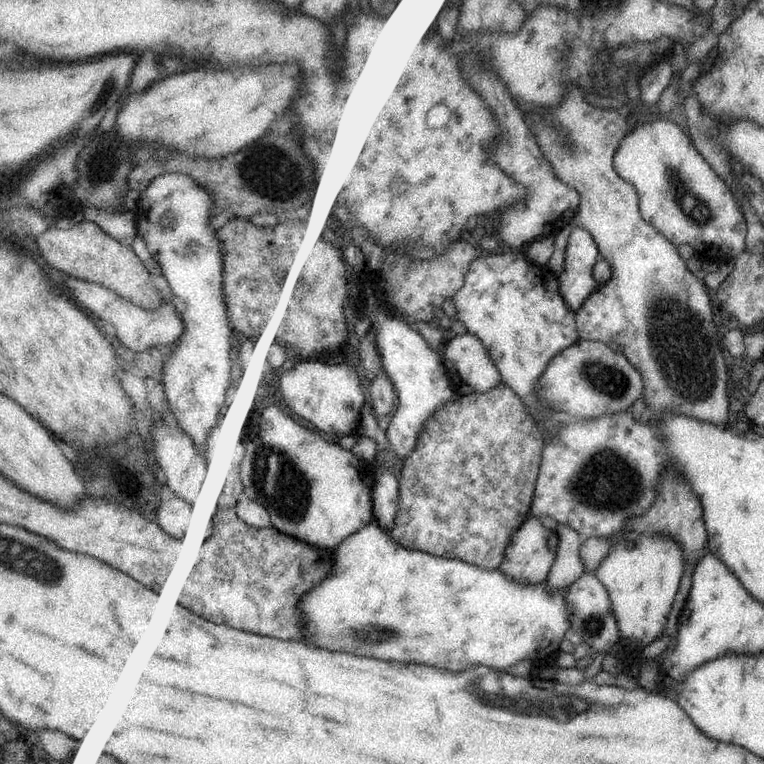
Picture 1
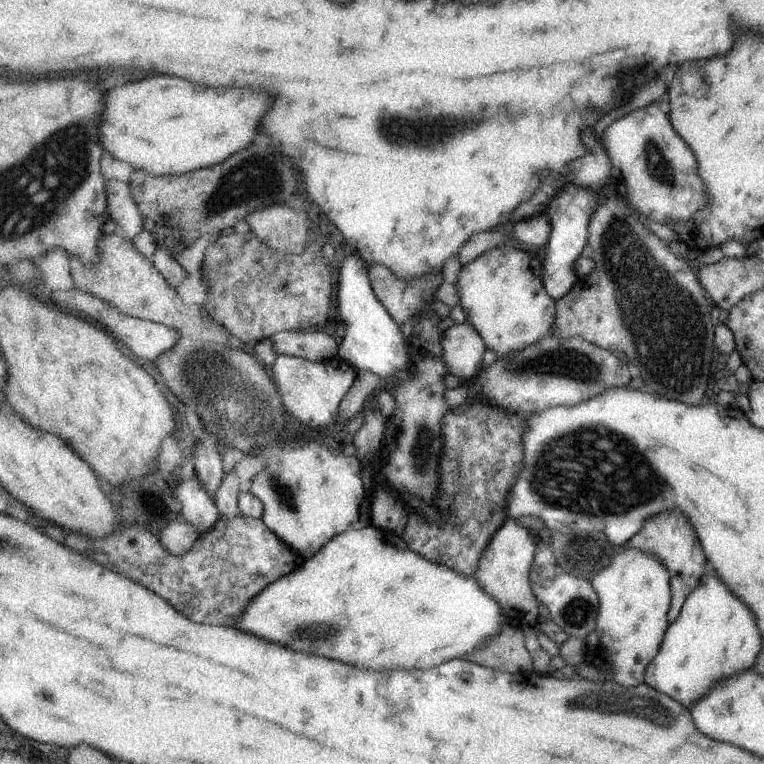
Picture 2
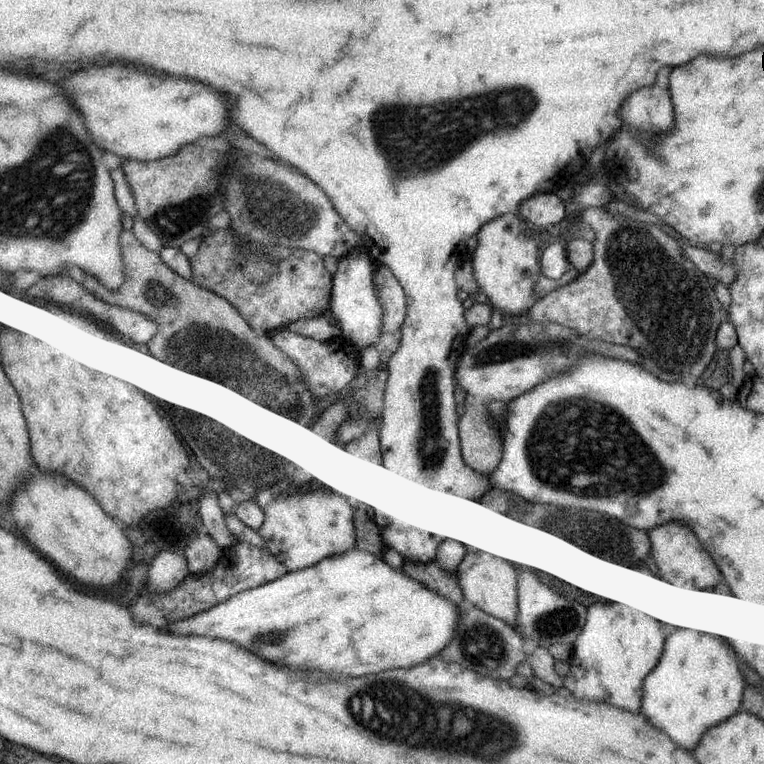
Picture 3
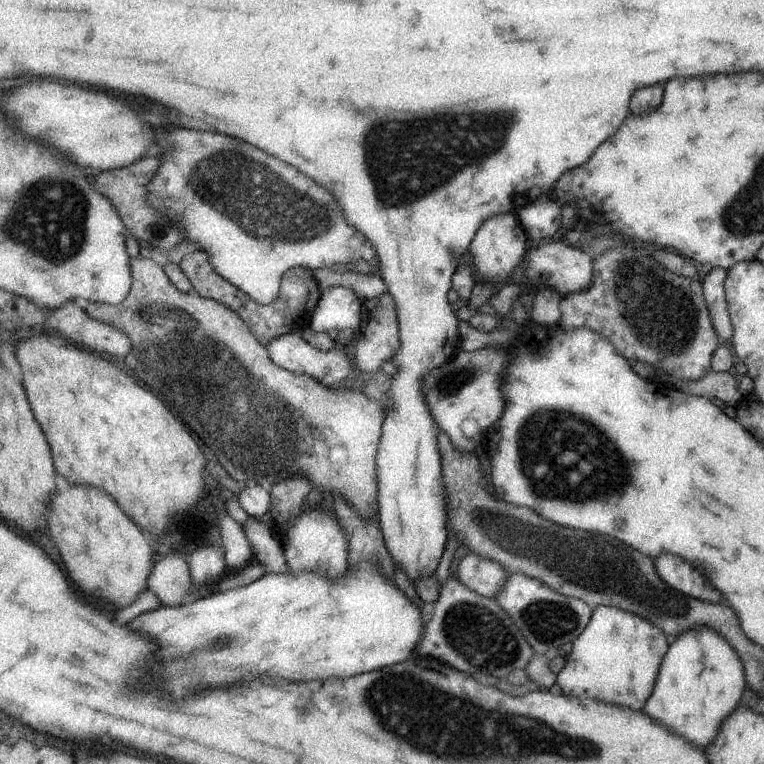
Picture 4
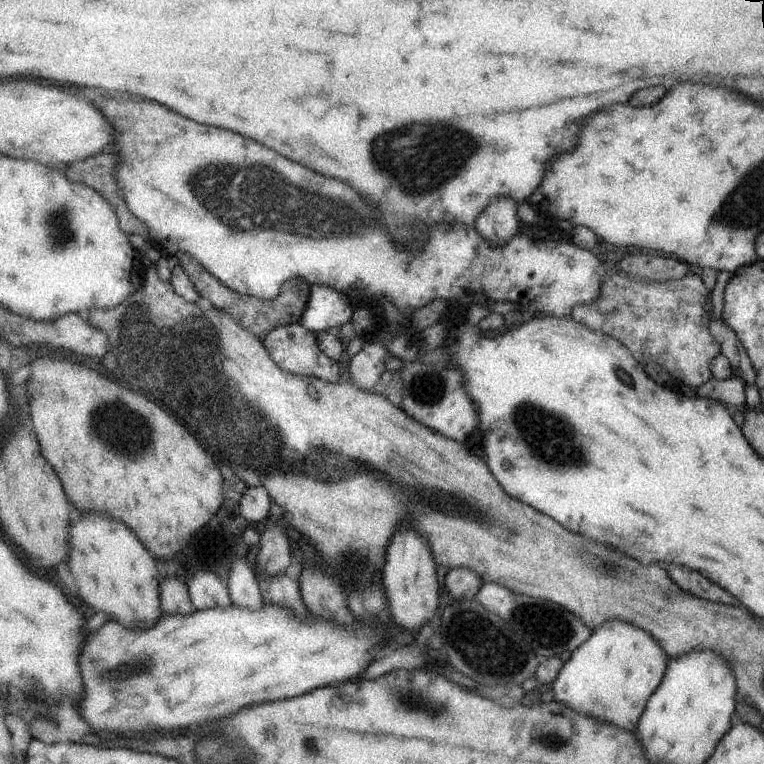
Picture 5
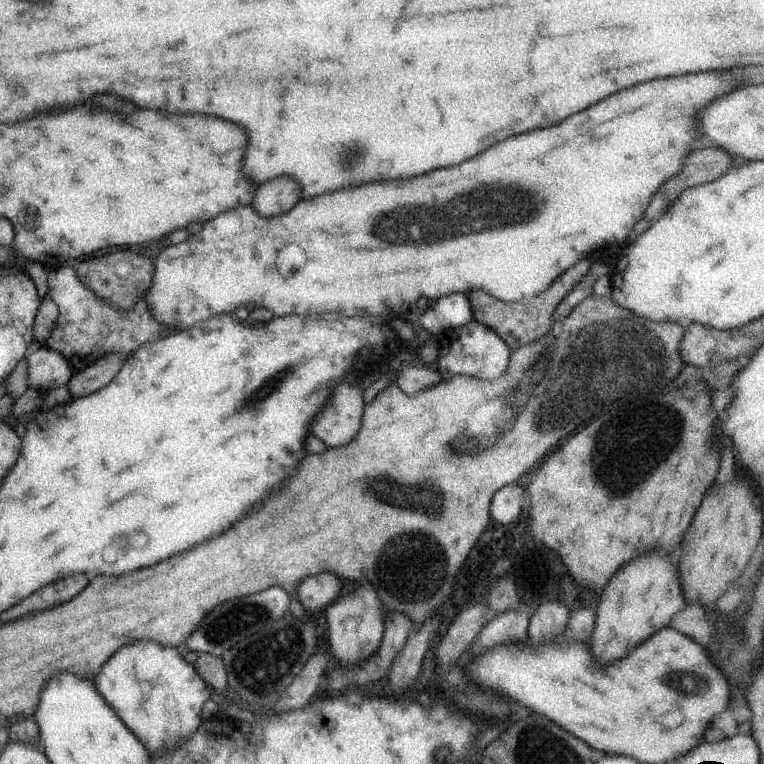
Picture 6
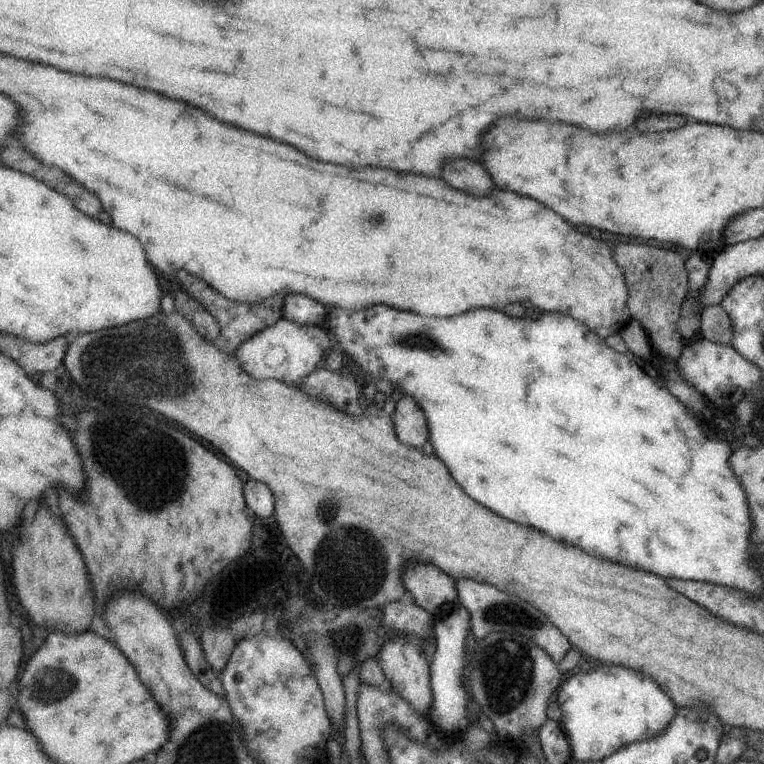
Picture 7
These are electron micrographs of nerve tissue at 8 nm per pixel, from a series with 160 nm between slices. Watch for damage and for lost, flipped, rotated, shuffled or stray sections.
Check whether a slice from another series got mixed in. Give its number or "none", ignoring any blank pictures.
none

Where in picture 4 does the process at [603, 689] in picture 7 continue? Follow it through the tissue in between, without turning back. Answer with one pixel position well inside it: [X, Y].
[617, 660]

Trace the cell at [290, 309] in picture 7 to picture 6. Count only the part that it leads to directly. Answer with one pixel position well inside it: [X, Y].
[453, 311]

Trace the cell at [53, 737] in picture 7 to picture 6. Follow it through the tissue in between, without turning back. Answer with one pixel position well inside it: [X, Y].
[620, 709]

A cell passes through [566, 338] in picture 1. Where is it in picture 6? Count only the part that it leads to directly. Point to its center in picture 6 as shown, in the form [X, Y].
[282, 194]

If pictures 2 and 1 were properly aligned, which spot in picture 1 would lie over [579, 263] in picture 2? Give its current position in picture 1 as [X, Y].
[590, 269]

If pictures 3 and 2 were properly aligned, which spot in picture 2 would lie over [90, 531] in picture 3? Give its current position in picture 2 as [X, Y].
[96, 514]

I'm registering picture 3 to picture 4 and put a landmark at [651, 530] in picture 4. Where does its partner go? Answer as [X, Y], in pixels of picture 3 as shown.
[656, 517]

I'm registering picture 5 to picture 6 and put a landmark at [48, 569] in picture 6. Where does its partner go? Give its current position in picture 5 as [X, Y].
[715, 569]

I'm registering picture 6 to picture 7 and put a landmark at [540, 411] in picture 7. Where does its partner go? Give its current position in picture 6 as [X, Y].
[223, 411]

